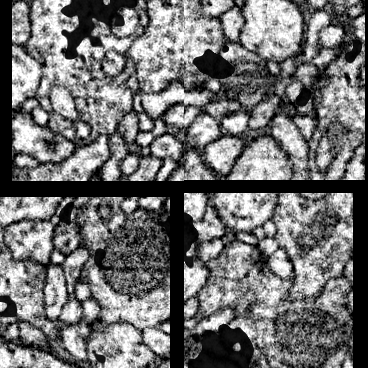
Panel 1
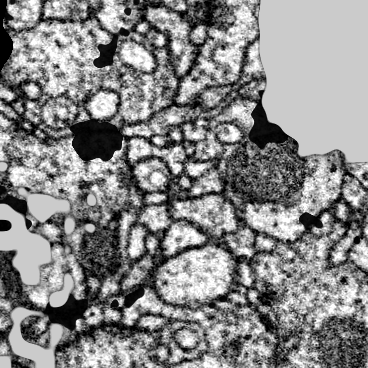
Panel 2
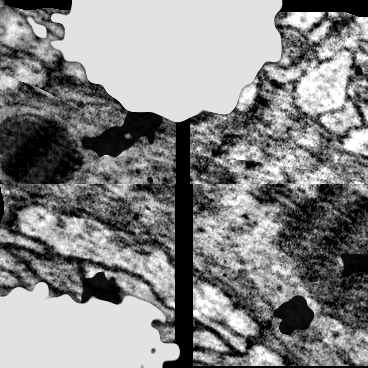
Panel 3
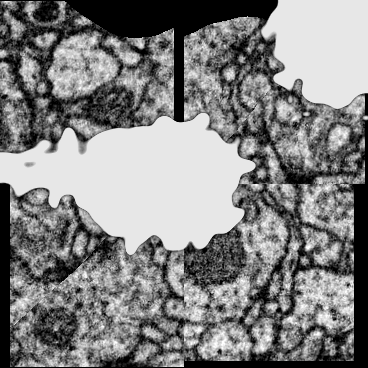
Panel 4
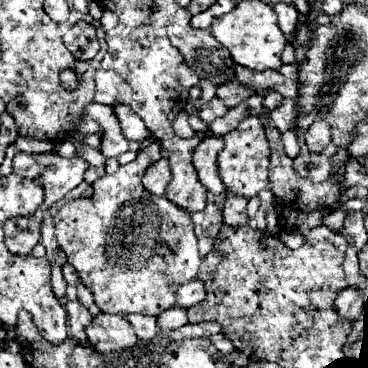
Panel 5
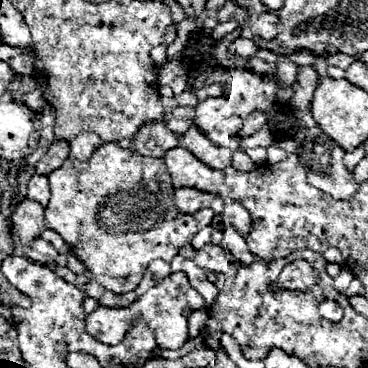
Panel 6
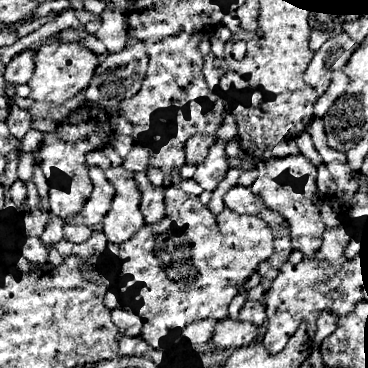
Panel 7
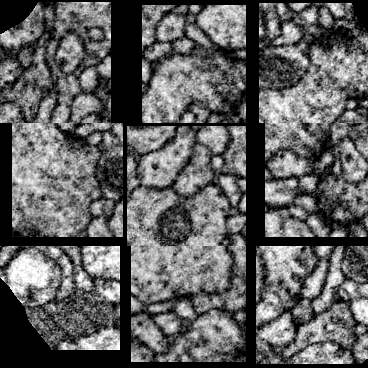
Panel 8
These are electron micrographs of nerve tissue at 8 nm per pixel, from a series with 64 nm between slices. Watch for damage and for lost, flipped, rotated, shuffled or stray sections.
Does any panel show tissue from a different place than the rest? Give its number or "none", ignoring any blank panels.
3

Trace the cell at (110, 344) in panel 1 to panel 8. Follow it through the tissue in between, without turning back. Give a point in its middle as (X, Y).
(140, 327)

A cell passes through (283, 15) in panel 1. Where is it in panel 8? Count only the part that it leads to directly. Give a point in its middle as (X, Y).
(233, 22)

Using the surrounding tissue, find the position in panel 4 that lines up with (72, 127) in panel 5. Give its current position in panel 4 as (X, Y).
(286, 159)

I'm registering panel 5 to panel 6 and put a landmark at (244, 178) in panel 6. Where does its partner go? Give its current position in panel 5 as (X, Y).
(165, 122)

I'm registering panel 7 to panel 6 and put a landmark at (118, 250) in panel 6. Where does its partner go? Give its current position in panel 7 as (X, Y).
(232, 243)

